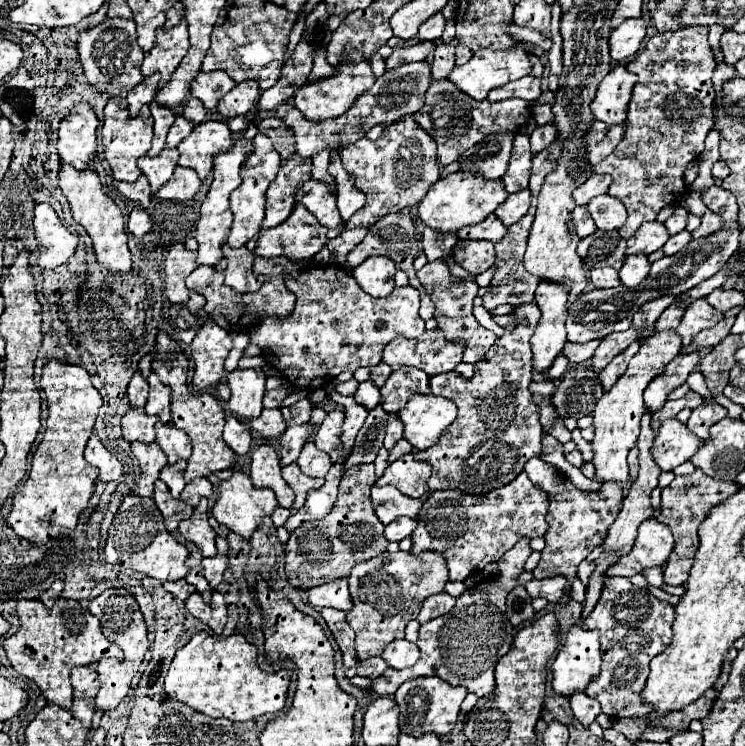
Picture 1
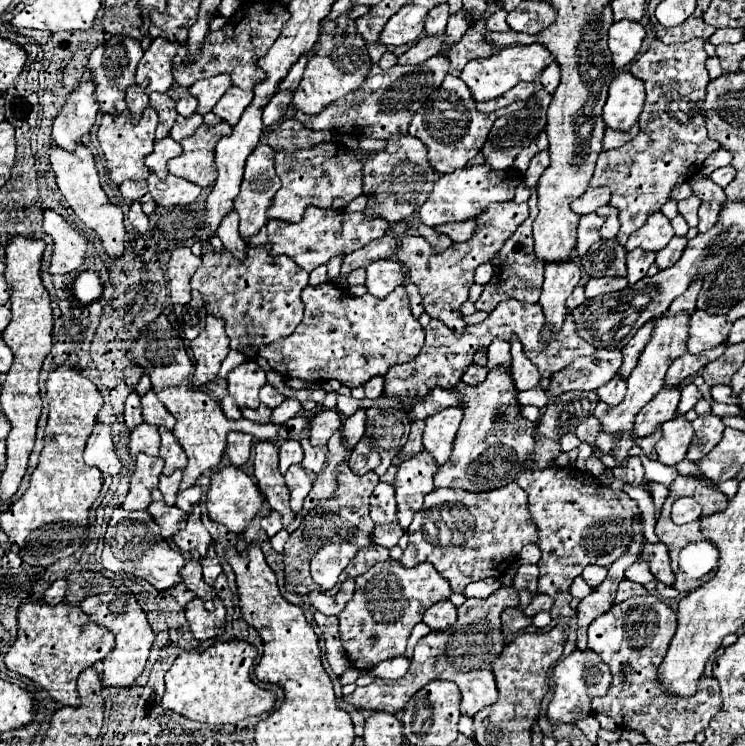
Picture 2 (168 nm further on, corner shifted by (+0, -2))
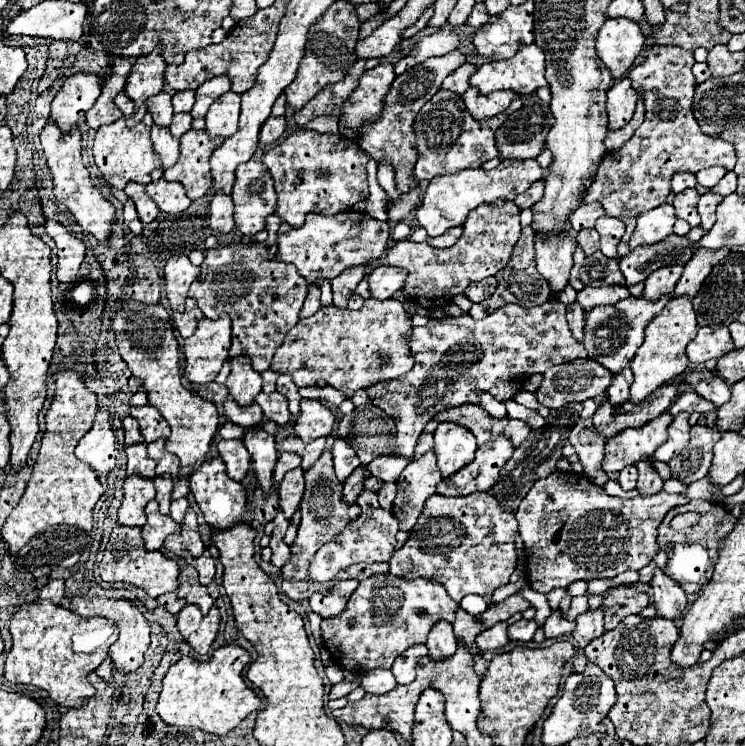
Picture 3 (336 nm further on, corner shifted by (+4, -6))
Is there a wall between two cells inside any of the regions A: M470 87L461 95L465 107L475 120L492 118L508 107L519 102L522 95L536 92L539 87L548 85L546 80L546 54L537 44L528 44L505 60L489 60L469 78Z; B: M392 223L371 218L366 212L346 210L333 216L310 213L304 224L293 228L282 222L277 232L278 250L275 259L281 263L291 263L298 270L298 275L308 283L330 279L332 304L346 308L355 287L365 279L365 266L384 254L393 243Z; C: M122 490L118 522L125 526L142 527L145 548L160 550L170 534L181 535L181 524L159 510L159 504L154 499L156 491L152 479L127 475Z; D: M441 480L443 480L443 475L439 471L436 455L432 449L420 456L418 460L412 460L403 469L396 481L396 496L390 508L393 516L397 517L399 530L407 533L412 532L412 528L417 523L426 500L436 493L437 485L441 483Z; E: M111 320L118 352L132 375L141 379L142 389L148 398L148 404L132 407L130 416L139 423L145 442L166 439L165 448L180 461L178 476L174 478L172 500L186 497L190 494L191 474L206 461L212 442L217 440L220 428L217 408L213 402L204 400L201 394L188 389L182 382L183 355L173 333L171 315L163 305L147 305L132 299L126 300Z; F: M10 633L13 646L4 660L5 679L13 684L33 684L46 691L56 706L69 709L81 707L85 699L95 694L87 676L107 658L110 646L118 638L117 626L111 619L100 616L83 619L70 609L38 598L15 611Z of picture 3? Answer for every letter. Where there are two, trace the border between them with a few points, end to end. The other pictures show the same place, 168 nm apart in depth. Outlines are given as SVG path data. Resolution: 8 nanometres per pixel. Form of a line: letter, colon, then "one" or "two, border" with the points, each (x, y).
A: two, border (470, 87), (475, 87), (483, 94), (495, 90), (512, 90), (520, 96)
B: two, border (365, 265), (361, 263), (358, 266), (349, 267), (330, 279)
C: two, border (153, 499), (144, 507), (145, 522), (142, 527)
D: one
E: two, border (148, 404), (150, 403), (159, 412), (170, 427), (170, 433), (165, 438)
F: one

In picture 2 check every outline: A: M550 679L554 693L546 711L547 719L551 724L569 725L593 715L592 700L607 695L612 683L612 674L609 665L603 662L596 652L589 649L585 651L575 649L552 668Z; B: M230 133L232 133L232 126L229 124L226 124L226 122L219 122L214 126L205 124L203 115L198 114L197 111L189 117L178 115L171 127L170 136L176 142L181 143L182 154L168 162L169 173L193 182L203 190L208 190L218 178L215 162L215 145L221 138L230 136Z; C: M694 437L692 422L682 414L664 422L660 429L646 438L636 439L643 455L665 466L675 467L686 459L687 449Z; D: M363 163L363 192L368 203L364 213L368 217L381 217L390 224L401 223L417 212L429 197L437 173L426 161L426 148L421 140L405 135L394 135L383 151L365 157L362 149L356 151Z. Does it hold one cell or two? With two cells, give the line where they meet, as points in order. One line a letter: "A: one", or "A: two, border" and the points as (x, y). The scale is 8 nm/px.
A: one
B: two, border (203, 123), (191, 135), (179, 142)
C: two, border (660, 429), (661, 435), (655, 445), (658, 460)
D: one

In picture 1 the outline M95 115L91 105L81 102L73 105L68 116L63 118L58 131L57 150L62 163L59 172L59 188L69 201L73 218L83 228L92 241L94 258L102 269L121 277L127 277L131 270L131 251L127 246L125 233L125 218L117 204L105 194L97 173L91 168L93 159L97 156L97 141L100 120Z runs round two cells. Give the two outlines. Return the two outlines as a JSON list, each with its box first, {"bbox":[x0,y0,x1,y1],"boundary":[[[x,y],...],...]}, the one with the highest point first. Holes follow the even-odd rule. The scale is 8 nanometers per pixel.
[{"bbox":[57,102,100,170],"boundary":[[[81,102],[73,105],[68,116],[63,118],[58,131],[57,150],[62,165],[73,166],[77,170],[88,170],[97,156],[97,141],[100,120],[95,115],[91,105]]]},{"bbox":[59,165,131,277],"boundary":[[[62,165],[59,172],[59,188],[69,201],[73,218],[83,228],[92,241],[94,258],[102,269],[121,277],[127,277],[131,270],[131,251],[127,246],[127,234],[125,233],[125,218],[117,204],[110,196],[105,194],[97,173],[89,167],[88,170],[77,170],[73,166]]]}]

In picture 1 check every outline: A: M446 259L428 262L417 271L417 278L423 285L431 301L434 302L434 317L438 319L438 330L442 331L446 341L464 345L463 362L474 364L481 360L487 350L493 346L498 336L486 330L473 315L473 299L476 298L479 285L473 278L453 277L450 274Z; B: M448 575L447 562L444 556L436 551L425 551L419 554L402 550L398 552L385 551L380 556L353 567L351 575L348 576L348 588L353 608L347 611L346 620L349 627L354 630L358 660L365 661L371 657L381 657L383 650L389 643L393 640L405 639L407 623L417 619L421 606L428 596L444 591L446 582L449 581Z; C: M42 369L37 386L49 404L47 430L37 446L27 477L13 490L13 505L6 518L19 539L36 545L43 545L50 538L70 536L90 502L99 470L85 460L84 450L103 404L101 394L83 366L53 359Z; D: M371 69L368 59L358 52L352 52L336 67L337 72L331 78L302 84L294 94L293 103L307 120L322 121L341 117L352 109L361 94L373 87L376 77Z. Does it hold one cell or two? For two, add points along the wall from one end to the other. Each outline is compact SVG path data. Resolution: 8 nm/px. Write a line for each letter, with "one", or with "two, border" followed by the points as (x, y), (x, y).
A: one
B: one
C: one
D: one

